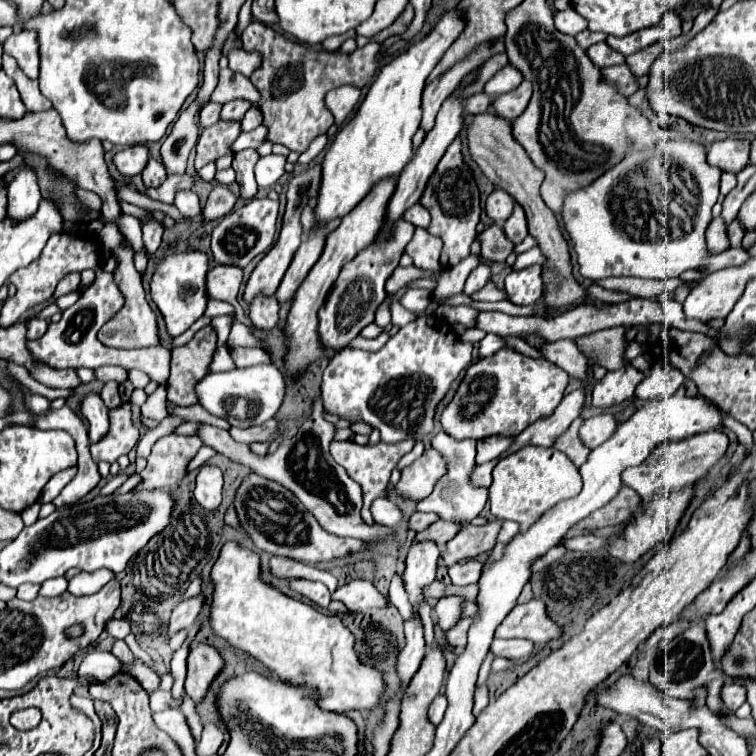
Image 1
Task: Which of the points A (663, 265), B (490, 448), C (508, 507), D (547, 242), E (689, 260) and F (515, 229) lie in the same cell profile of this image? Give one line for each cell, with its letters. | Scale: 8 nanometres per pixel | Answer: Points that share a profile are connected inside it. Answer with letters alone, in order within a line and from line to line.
A E
B
C
D
F

